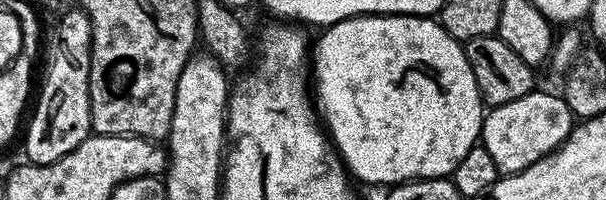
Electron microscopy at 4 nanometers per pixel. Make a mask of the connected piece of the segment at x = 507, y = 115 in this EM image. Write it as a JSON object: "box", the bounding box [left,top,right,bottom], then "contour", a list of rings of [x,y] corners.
{"box":[479,88,575,176],"contour":[[[537,88],[519,100],[511,100],[511,104],[492,107],[481,123],[479,142],[487,148],[487,152],[491,152],[491,160],[495,160],[498,171],[508,176],[526,170],[561,147],[574,125],[575,117],[562,95],[557,92],[544,94],[541,88]]]}

